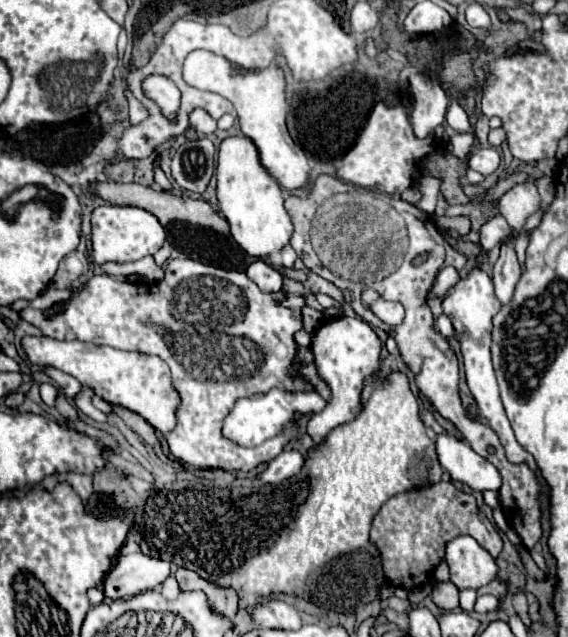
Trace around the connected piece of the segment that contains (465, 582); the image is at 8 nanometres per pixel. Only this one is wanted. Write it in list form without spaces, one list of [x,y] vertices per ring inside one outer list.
[[[458,535],[452,541],[448,541],[446,543],[444,561],[450,567],[450,579],[452,579],[452,583],[460,591],[462,589],[478,589],[478,587],[490,583],[492,579],[496,579],[496,575],[498,575],[496,559],[484,547],[480,547],[480,543],[474,537],[470,537],[470,535]]]

